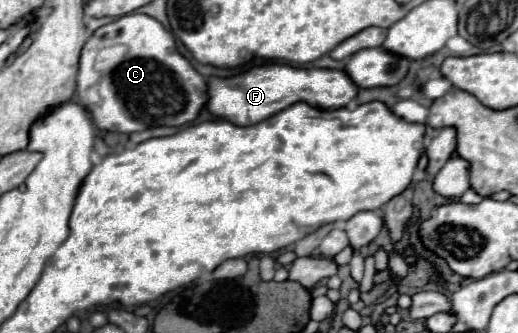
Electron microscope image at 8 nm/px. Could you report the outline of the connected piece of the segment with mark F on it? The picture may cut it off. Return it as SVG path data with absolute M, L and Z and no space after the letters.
M265 64L261 68L253 68L245 74L221 80L209 78L209 112L231 120L237 126L257 124L295 102L307 102L315 108L335 110L351 104L357 96L357 84L345 76L343 70L323 70L323 68L293 68L285 64Z

